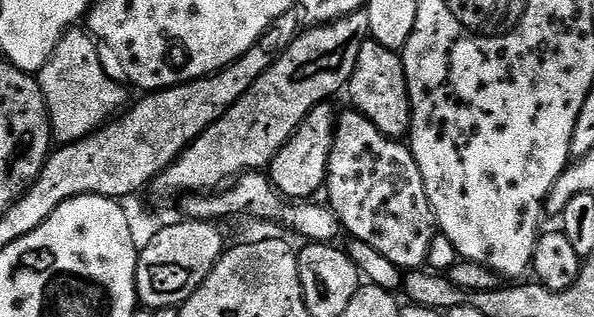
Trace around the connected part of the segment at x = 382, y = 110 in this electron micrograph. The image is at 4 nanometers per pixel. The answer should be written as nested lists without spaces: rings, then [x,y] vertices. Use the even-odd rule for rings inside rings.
[[[369,38],[363,40],[356,58],[354,72],[350,76],[348,93],[355,109],[368,117],[384,135],[402,138],[410,130],[410,91],[401,55],[395,49],[385,48]]]

